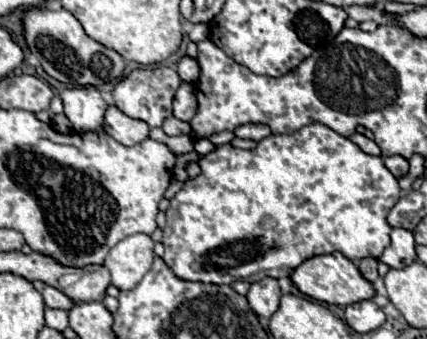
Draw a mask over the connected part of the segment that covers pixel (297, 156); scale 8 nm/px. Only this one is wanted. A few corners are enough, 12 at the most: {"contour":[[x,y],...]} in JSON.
{"contour":[[321,123],[199,157],[167,209],[185,281],[391,243],[397,179]]}

